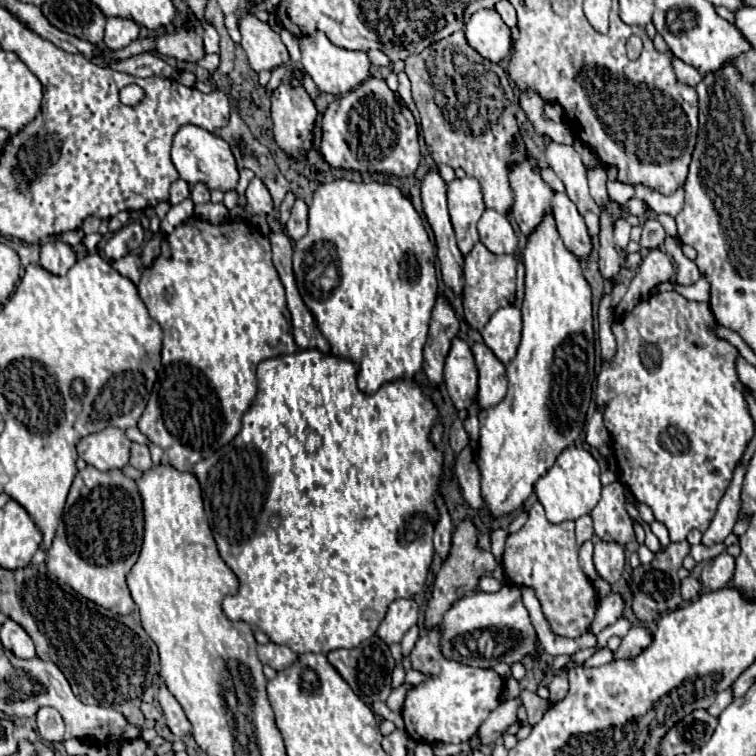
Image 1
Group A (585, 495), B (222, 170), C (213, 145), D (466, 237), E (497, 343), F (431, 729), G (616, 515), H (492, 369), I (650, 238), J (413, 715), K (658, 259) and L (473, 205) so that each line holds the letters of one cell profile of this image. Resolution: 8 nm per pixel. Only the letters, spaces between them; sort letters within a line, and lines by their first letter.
A
B C
D L
E
F J
G
H
I
K

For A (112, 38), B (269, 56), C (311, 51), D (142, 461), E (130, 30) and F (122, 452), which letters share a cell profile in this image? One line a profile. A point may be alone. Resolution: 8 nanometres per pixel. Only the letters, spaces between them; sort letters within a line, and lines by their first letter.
A E
B
C
D
F

